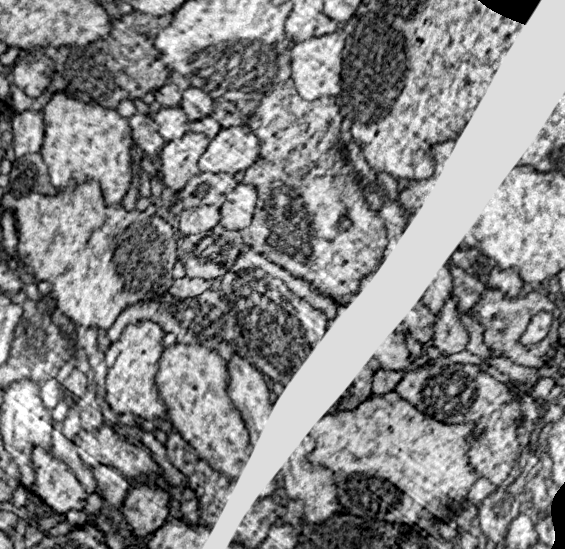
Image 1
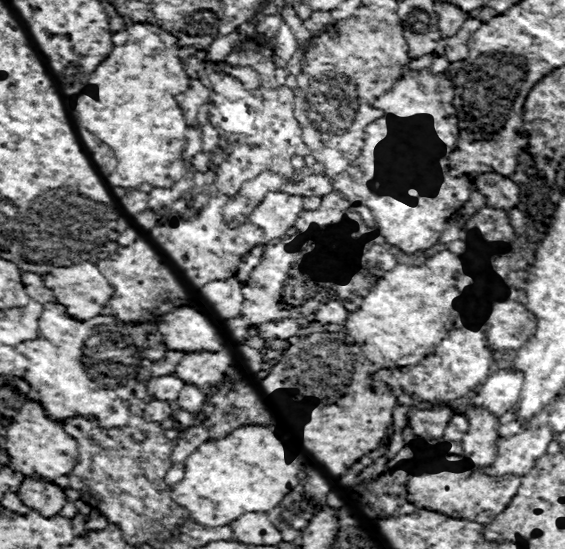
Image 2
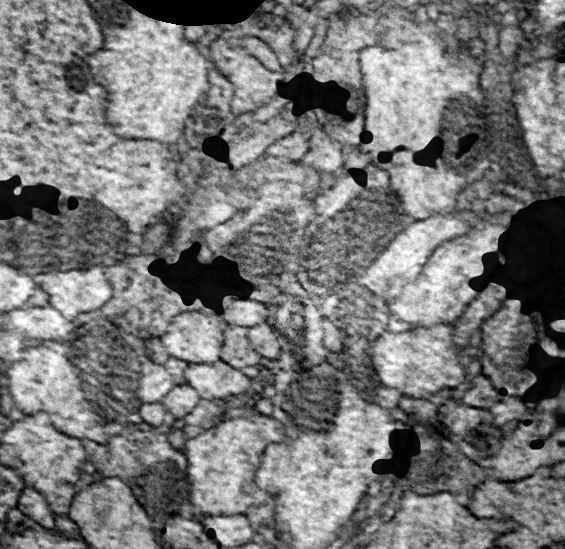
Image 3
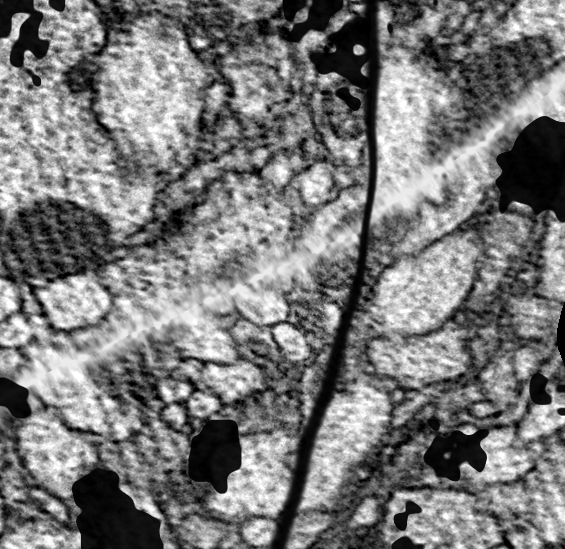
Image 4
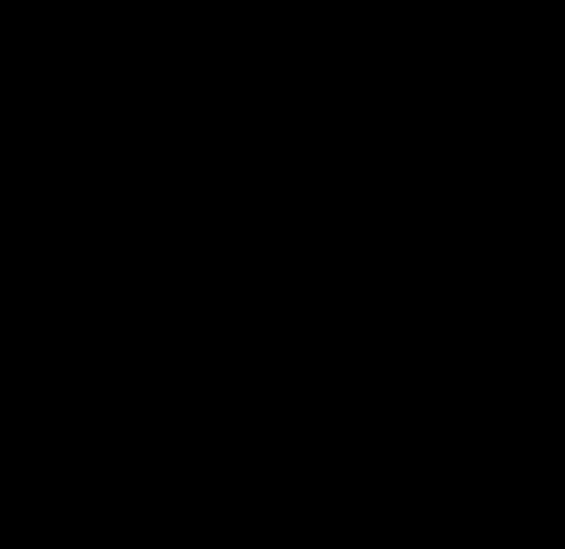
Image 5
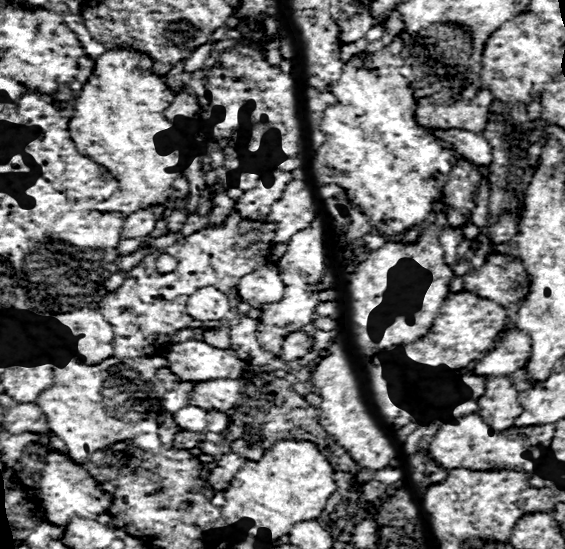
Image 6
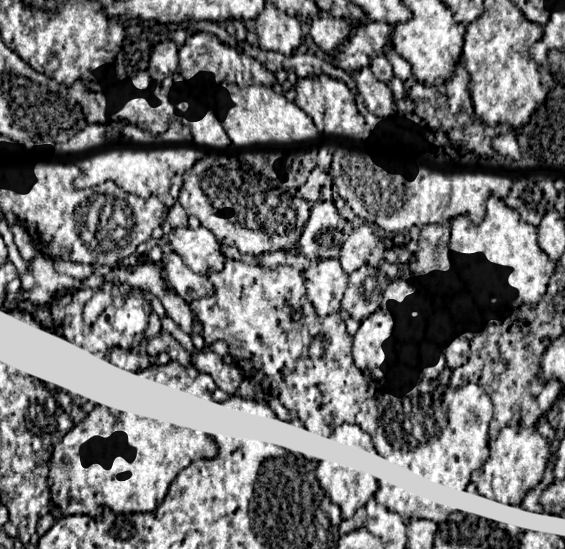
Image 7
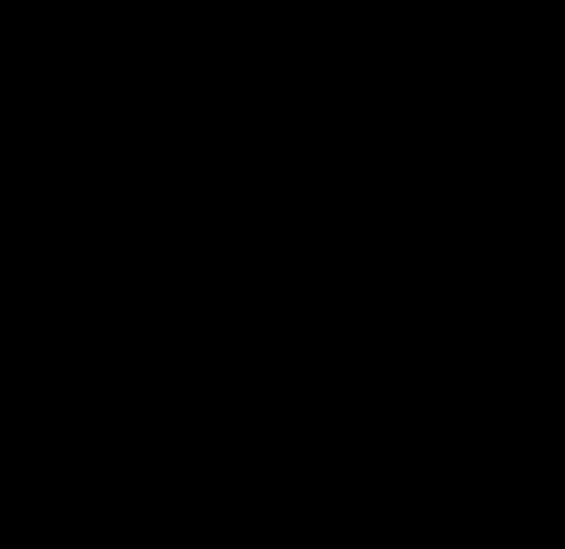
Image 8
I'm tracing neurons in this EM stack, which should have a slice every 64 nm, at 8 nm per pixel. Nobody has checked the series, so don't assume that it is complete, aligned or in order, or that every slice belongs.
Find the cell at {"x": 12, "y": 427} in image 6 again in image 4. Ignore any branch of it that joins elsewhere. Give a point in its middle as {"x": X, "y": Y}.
{"x": 7, "y": 362}

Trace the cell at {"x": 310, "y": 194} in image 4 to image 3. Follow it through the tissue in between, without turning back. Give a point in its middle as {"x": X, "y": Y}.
{"x": 327, "y": 155}

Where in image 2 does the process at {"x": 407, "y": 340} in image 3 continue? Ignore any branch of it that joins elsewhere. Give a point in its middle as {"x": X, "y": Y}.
{"x": 464, "y": 362}

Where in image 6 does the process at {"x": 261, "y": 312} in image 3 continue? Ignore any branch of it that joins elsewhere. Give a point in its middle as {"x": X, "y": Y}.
{"x": 262, "y": 287}

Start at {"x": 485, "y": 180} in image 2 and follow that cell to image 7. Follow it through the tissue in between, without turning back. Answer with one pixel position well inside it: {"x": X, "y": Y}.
{"x": 163, "y": 61}

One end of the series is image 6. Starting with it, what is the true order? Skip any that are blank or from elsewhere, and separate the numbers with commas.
6, 2, 7, 4, 1, 3

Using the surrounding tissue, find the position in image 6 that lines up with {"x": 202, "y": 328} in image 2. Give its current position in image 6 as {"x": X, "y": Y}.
{"x": 210, "y": 355}

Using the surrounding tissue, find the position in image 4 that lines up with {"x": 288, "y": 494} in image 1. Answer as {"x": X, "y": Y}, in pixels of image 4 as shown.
{"x": 481, "y": 209}

